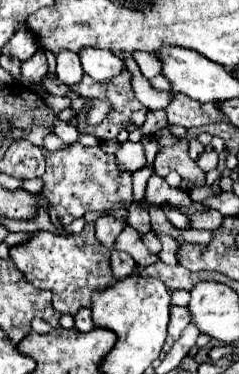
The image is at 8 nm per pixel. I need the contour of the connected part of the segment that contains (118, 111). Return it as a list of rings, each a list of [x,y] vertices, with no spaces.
[[[127,69],[121,73],[121,75],[117,75],[117,77],[113,77],[113,79],[109,79],[109,81],[93,81],[89,75],[85,75],[83,77],[83,81],[79,83],[79,85],[73,85],[71,87],[75,93],[79,93],[81,97],[87,97],[87,99],[101,99],[101,101],[109,101],[111,103],[111,111],[109,111],[109,115],[99,123],[99,125],[89,125],[87,121],[79,121],[77,123],[77,129],[79,131],[83,131],[83,133],[91,133],[91,135],[95,135],[99,141],[107,141],[107,139],[115,139],[117,137],[117,133],[121,131],[121,129],[125,129],[127,125],[137,125],[137,127],[141,127],[143,123],[145,123],[145,115],[147,115],[147,107],[143,107],[137,99],[135,99],[135,95],[133,95],[133,91],[131,91],[131,85],[129,85],[129,73],[127,73]]]

